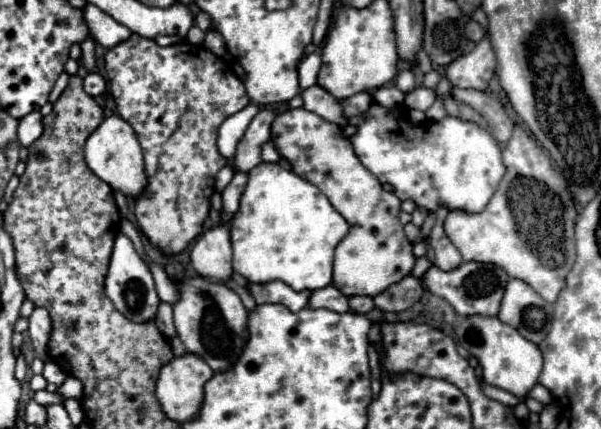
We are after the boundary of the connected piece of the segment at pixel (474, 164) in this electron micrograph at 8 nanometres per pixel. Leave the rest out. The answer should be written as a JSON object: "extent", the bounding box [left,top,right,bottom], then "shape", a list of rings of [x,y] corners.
{"extent":[351,104,505,212],"shape":[[[373,104],[365,116],[365,124],[351,136],[355,154],[379,182],[391,184],[401,200],[411,198],[429,212],[437,210],[439,204],[465,212],[485,210],[505,174],[501,146],[485,128],[453,116],[435,124],[413,126],[405,110],[391,112],[381,104]]]}

